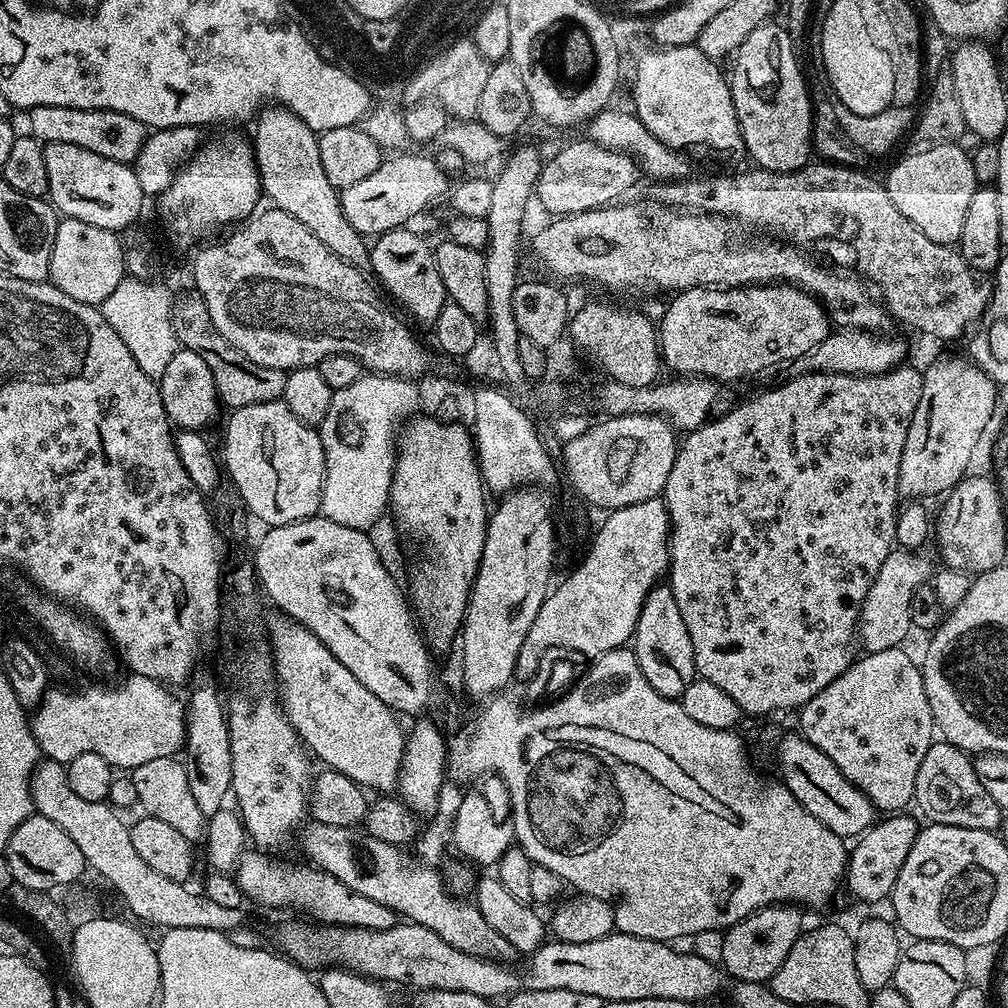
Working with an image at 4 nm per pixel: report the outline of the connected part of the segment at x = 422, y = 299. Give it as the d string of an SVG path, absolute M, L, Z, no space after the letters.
M408 226L395 228L375 237L370 248L371 275L378 284L380 279L379 287L385 293L388 291L418 323L434 326L438 322L438 314L442 314L442 306L449 303L446 286L442 286L442 277L434 262L433 245L428 245L418 233L410 229Z

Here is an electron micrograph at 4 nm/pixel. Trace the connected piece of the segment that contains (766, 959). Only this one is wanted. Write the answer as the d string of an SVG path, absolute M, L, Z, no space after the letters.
M772 904L742 918L723 933L722 956L719 963L732 980L745 980L755 984L771 981L772 975L782 966L790 946L800 937L805 927L804 916L795 904Z

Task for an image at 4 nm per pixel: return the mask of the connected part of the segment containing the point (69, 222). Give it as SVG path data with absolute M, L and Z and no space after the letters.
M64 218L57 223L54 234L54 250L50 254L50 283L62 294L70 294L83 304L101 304L110 294L114 294L114 286L122 282L126 275L126 248L120 245L121 237L110 230L102 230L102 226L90 226L90 222L82 222L78 218Z

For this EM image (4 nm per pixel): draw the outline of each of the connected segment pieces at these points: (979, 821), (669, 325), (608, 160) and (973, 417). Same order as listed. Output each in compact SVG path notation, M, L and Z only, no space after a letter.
M945 740L933 741L930 749L926 750L915 778L913 799L931 823L940 825L993 832L1001 827L1004 817L1004 810L987 793L981 779L978 778L973 759Z
M753 284L746 288L688 288L685 292L676 292L671 297L668 309L664 312L664 317L658 320L658 343L662 364L665 369L673 368L673 373L681 377L698 376L706 380L719 380L721 382L733 382L740 380L747 372L760 372L767 364L784 364L798 359L802 354L814 350L818 342L822 342L828 337L830 331L830 321L827 311L823 304L811 296L810 293L802 291L801 288L795 288L793 284Z
M581 138L581 140L572 140L565 148L560 148L552 157L543 161L543 168L540 177L537 180L535 199L540 200L540 204L548 212L553 212L553 217L573 216L575 212L585 212L595 208L611 206L624 196L636 184L636 179L641 179L642 172L633 157L627 156L625 152L610 150L606 146L596 144L594 141Z
M961 356L936 360L929 368L923 369L922 398L918 398L918 410L914 410L914 418L910 418L906 446L902 446L902 466L898 470L898 490L905 501L916 502L921 498L928 498L924 496L939 497L969 475L972 455L996 412L998 386L971 359Z

